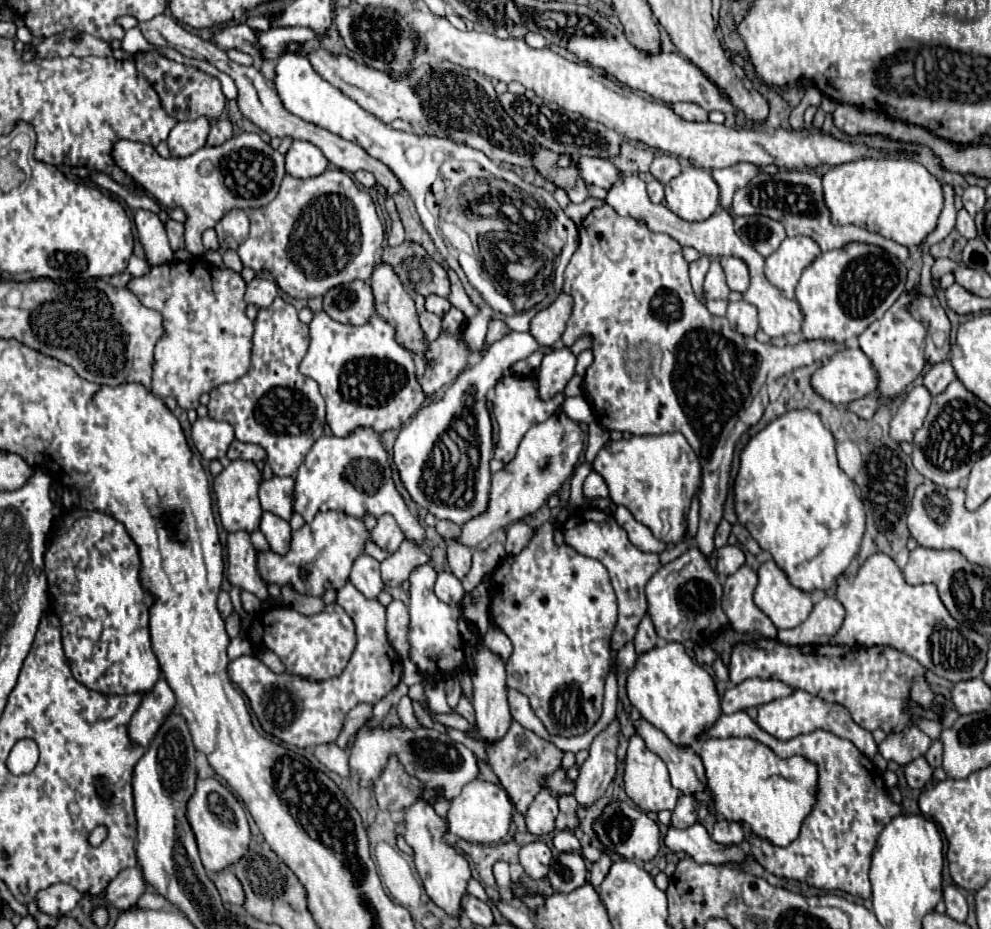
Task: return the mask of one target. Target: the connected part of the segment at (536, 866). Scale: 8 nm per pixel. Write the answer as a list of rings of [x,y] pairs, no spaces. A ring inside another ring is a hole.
[[[536,841],[530,845],[524,845],[520,849],[520,863],[524,867],[524,871],[532,877],[532,879],[546,879],[546,875],[550,873],[550,863],[552,863],[552,851],[546,843]]]

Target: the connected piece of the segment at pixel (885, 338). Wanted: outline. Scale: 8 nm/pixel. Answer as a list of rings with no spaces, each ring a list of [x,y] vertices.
[[[906,291],[900,295],[900,299],[886,311],[886,315],[878,321],[874,321],[860,337],[860,349],[870,359],[876,375],[878,375],[878,395],[884,399],[898,399],[906,391],[910,383],[922,373],[926,361],[924,361],[924,339],[926,339],[926,325],[910,315],[906,311],[906,303],[910,303],[912,293]]]

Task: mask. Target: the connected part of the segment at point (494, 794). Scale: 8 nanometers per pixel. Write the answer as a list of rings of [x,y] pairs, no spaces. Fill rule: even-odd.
[[[474,779],[462,789],[458,797],[450,801],[450,811],[446,815],[446,821],[448,821],[448,831],[464,841],[484,843],[484,845],[500,843],[508,835],[508,829],[510,829],[512,803],[510,803],[508,793],[500,785]]]

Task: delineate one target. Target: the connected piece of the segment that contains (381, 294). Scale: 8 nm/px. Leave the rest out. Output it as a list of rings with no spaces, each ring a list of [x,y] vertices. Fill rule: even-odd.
[[[380,263],[380,265],[374,269],[374,273],[372,273],[370,287],[372,287],[372,293],[374,293],[376,313],[378,313],[378,315],[382,315],[386,321],[394,323],[394,329],[396,329],[396,341],[398,341],[404,349],[412,351],[414,355],[420,355],[420,357],[424,359],[424,363],[426,363],[426,365],[430,365],[430,361],[426,359],[428,339],[426,339],[424,329],[420,327],[414,299],[408,295],[408,291],[406,291],[406,289],[404,289],[404,285],[400,283],[398,275],[392,271],[392,267],[390,267],[390,265],[386,265],[386,263]]]

